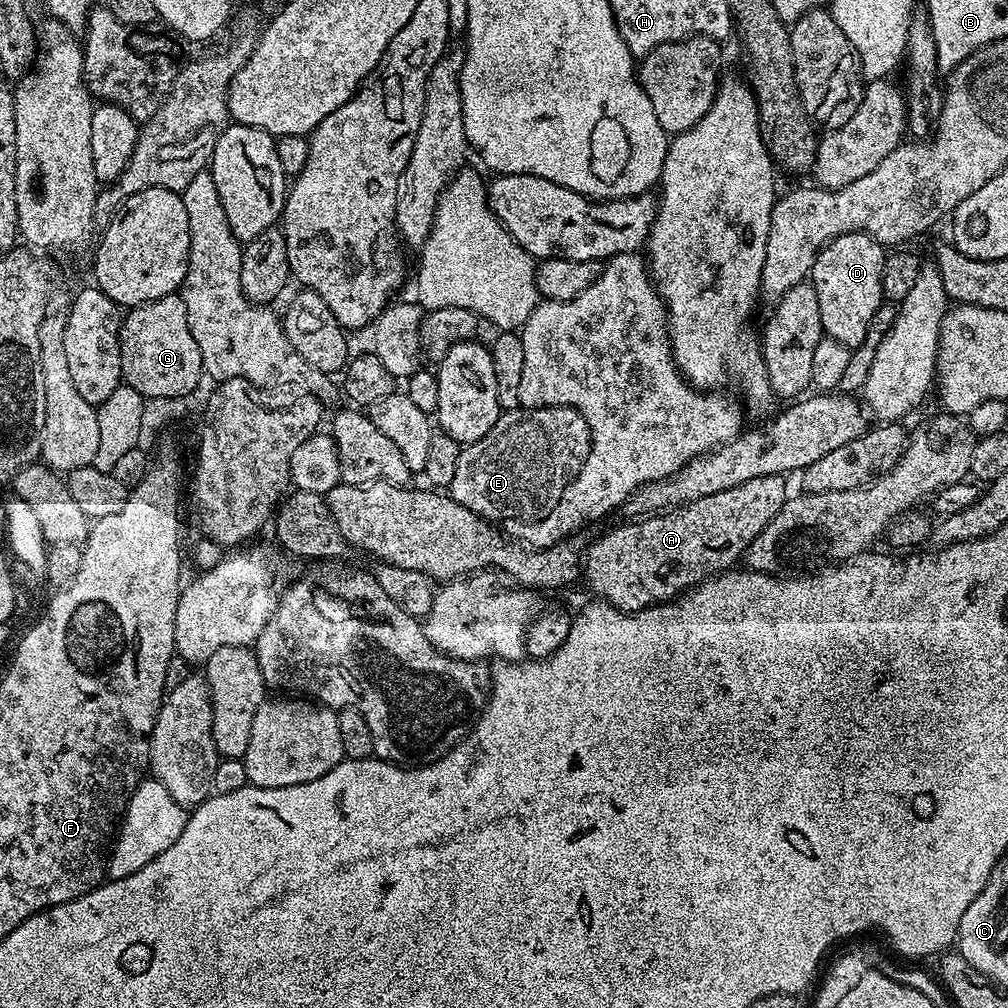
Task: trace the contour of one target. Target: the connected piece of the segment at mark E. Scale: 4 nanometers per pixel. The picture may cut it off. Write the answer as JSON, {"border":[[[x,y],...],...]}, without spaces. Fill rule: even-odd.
{"border":[[[522,408],[501,411],[498,422],[478,442],[465,444],[460,449],[458,467],[450,485],[454,502],[466,506],[474,515],[489,522],[541,520],[562,498],[568,484],[580,473],[584,459],[590,454],[592,435],[582,414],[573,408]]]}

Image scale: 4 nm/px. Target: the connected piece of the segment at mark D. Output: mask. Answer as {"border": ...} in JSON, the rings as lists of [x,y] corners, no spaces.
{"border":[[[851,232],[842,234],[831,240],[828,245],[816,255],[816,261],[810,273],[810,282],[818,294],[818,314],[822,314],[824,336],[842,342],[847,348],[857,348],[866,338],[870,330],[870,322],[881,304],[885,303],[882,290],[882,270],[886,255],[885,245],[879,244],[872,236],[864,232]]]}

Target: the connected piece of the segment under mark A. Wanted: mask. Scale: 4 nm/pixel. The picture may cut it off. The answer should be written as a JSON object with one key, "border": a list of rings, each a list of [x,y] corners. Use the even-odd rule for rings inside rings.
{"border":[[[783,475],[779,476],[763,476],[762,478],[750,478],[750,482],[742,482],[742,486],[730,486],[730,490],[722,490],[719,494],[706,494],[706,498],[698,498],[689,504],[683,504],[681,508],[673,508],[663,514],[657,514],[641,519],[639,522],[624,522],[628,524],[620,524],[617,528],[612,528],[609,532],[604,533],[592,545],[587,545],[586,551],[582,556],[582,576],[592,587],[592,596],[604,600],[607,604],[613,604],[618,610],[623,612],[641,612],[643,608],[649,608],[652,604],[666,604],[670,600],[677,599],[684,595],[685,592],[696,587],[697,584],[704,583],[713,574],[719,574],[725,570],[731,569],[736,559],[743,557],[752,540],[758,538],[758,534],[762,534],[764,527],[770,523],[778,514],[778,510],[782,510],[782,506],[790,499],[790,491],[788,492],[788,484]]]}

